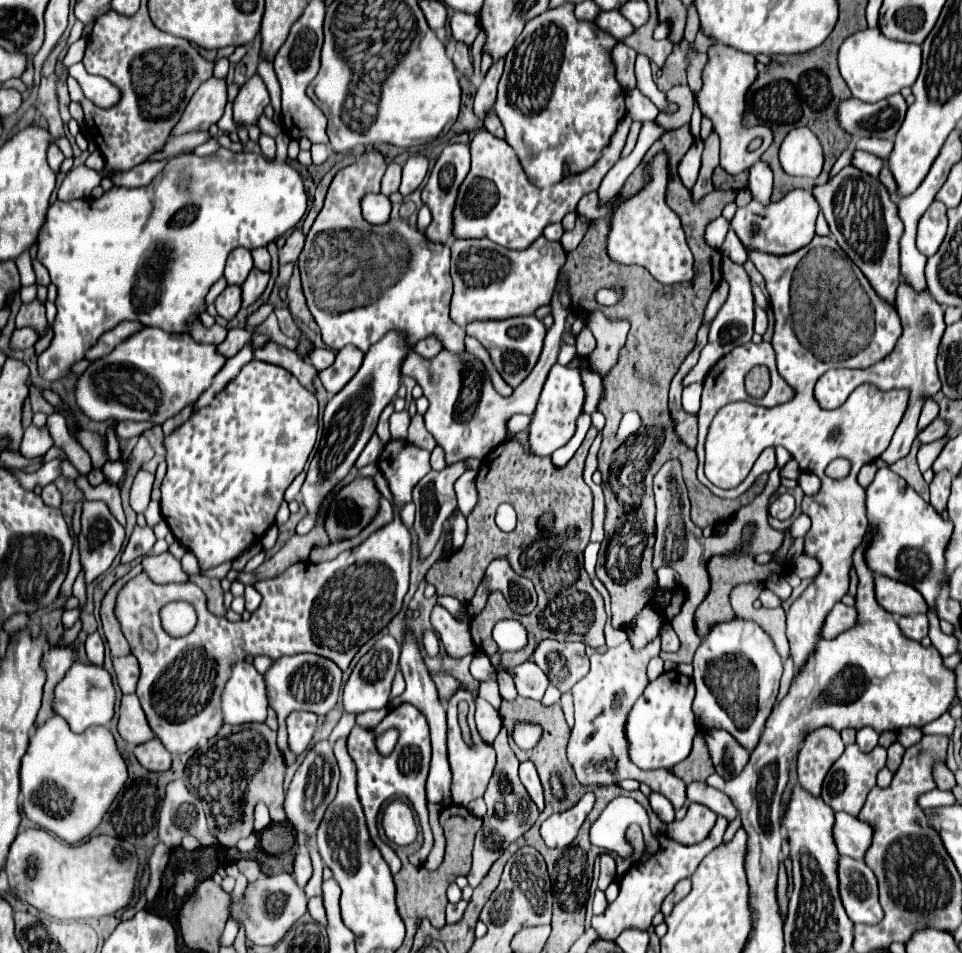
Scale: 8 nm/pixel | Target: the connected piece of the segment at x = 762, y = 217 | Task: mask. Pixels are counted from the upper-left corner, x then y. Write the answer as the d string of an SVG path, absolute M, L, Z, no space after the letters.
M799 188L799 190L791 190L783 200L767 206L765 210L759 210L759 204L755 200L751 200L743 208L737 208L731 220L731 228L747 248L755 248L769 254L791 254L813 240L819 212L821 206L817 204L813 192Z

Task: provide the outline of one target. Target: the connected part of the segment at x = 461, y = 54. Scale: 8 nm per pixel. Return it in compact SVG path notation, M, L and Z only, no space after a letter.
M457 42L455 54L453 54L453 62L455 62L455 68L457 68L457 72L459 72L459 74L467 76L469 80L473 78L473 62L471 62L469 46L467 46L467 44Z

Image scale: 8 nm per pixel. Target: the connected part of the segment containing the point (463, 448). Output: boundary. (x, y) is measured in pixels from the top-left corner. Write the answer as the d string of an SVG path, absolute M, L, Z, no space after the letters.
M557 282L557 290L551 298L551 306L553 306L555 324L547 330L545 346L539 356L539 362L509 398L503 398L495 392L485 366L479 360L475 360L471 354L455 356L447 350L441 350L433 360L425 360L425 358L419 358L415 352L411 352L403 360L401 374L413 376L429 400L429 408L425 412L425 426L433 434L435 442L445 450L447 464L459 462L461 458L467 458L467 456L485 458L493 448L497 448L505 440L507 418L517 413L531 417L534 414L541 388L547 380L551 366L557 362L557 354L561 348L561 334L565 330L565 318L569 314L569 294L567 294L565 284Z

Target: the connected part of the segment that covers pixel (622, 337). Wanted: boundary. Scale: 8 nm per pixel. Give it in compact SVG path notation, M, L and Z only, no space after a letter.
M595 310L587 316L587 326L597 338L597 348L589 356L593 360L591 364L595 364L595 372L607 376L619 362L619 352L627 342L629 324L625 320L611 322L599 310Z

